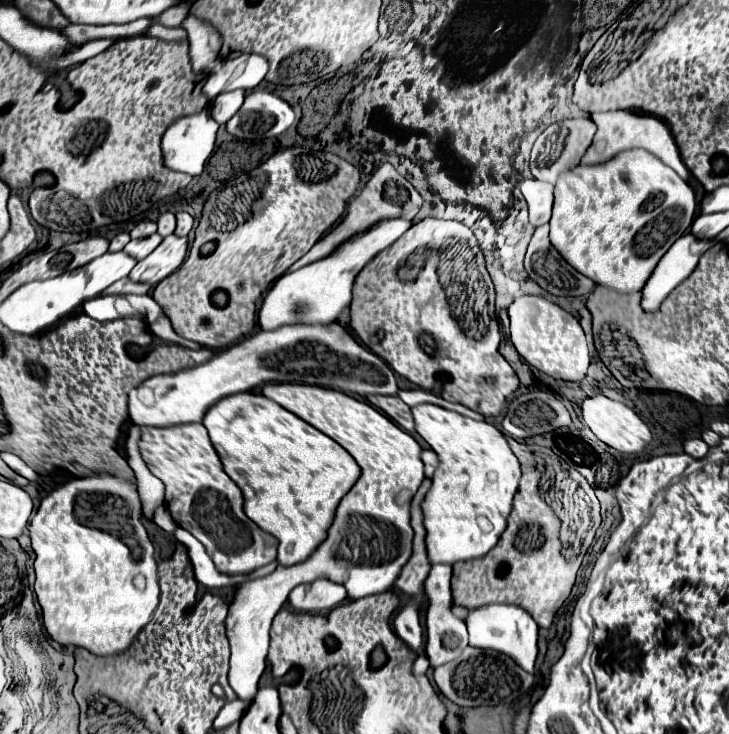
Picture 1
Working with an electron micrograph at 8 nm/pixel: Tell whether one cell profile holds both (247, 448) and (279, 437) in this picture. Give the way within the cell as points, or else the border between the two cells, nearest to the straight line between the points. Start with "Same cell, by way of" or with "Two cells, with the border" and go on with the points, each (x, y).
Same cell, by way of (250, 445)

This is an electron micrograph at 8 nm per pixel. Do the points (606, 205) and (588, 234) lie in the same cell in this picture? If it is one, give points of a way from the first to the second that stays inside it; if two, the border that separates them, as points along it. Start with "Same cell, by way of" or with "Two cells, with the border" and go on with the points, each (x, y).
Same cell, by way of (602, 222)

